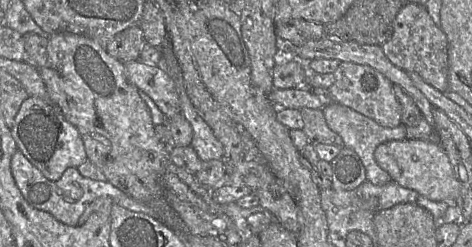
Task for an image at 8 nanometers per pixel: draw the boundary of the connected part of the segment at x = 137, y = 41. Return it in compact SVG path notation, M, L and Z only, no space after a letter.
M136 25L117 33L105 45L105 50L122 63L128 63L140 59L140 52L144 43L143 31L139 25Z

